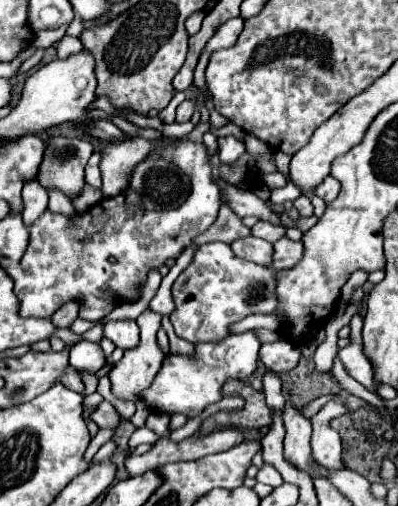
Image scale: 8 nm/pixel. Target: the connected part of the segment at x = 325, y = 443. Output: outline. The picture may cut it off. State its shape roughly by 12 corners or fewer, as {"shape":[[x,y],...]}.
{"shape":[[343,395],[331,399],[315,417],[311,447],[327,471],[345,467],[341,437],[331,419],[347,411]]}

